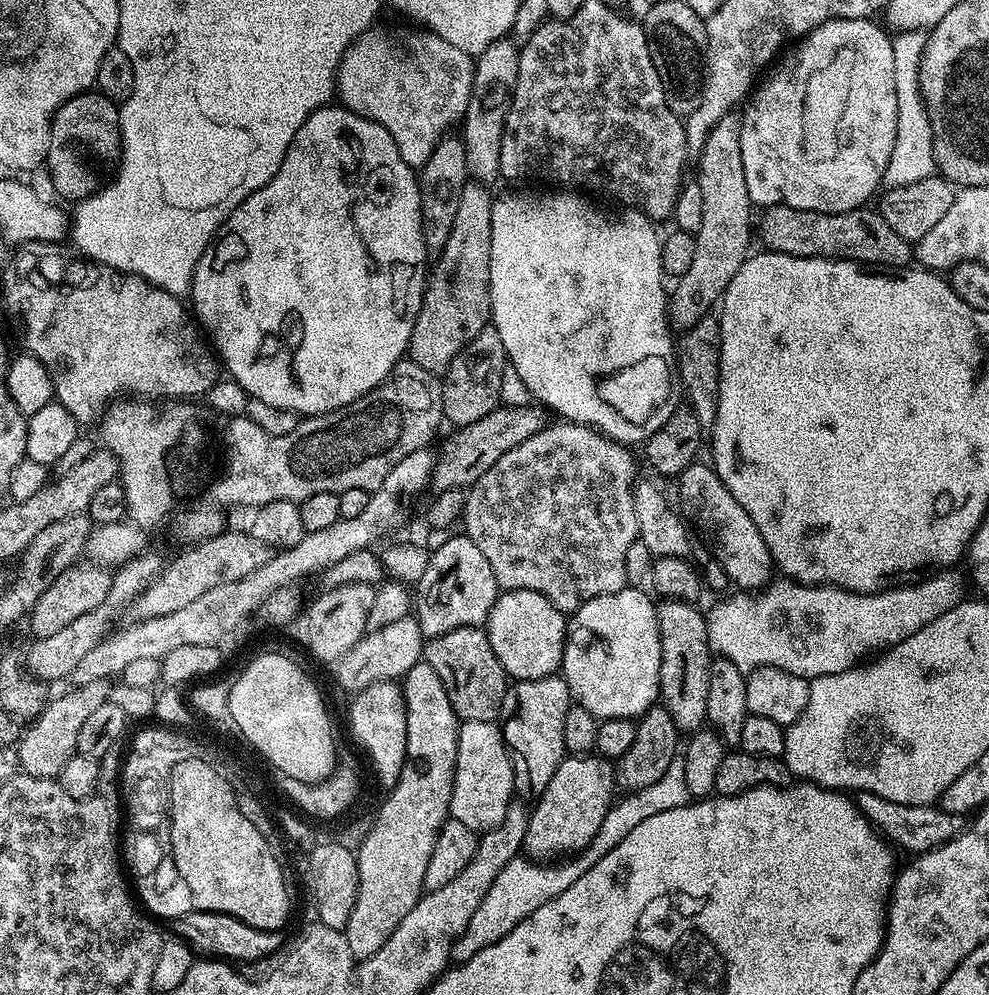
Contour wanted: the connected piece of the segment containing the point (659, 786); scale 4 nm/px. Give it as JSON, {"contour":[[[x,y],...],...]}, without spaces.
{"contour":[[[683,763],[672,764],[667,774],[658,778],[658,782],[622,796],[613,803],[611,810],[606,814],[598,834],[594,834],[594,838],[585,848],[565,859],[568,860],[565,864],[552,865],[552,862],[537,862],[532,858],[517,858],[510,861],[502,870],[502,874],[494,878],[494,886],[490,886],[478,910],[474,910],[474,918],[470,918],[466,930],[460,933],[455,941],[455,955],[460,956],[461,961],[465,961],[478,954],[478,950],[498,942],[498,938],[506,938],[506,934],[510,934],[510,930],[514,930],[518,922],[530,918],[530,914],[534,914],[538,906],[546,906],[554,898],[558,898],[562,890],[574,886],[574,882],[578,882],[578,878],[582,878],[582,874],[586,874],[586,870],[590,870],[590,866],[594,866],[598,858],[610,854],[610,850],[614,850],[614,846],[618,846],[618,842],[622,842],[622,838],[626,838],[626,834],[630,834],[634,826],[646,822],[646,818],[654,818],[654,814],[662,814],[662,810],[674,810],[689,803],[690,793]]]}

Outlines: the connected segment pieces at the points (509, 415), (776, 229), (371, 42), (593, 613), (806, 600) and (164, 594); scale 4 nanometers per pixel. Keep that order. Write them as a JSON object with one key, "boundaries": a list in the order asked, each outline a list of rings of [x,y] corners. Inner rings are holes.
{"boundaries":[[[[529,406],[526,408],[499,407],[486,418],[478,418],[478,422],[463,425],[457,432],[456,437],[444,448],[444,453],[439,453],[432,471],[431,487],[437,493],[450,490],[451,488],[464,488],[475,484],[483,469],[494,466],[506,450],[526,442],[534,434],[538,434],[546,427],[544,420],[545,409],[540,406]]],[[[777,206],[763,213],[764,221],[761,224],[759,221],[758,236],[764,239],[765,249],[787,256],[852,260],[855,264],[883,266],[888,270],[907,269],[914,260],[913,245],[890,230],[879,211],[871,212],[870,209],[865,206],[849,212],[797,212]]],[[[376,31],[363,32],[344,51],[334,92],[343,107],[378,122],[394,138],[402,162],[419,170],[451,129],[448,127],[455,120],[463,121],[476,66],[473,57],[450,46],[441,36],[416,36],[408,48],[400,49],[386,33]]],[[[625,586],[617,592],[602,594],[598,598],[590,598],[590,602],[582,605],[577,612],[571,613],[566,624],[566,643],[564,645],[564,662],[562,675],[568,681],[573,697],[578,701],[579,707],[588,711],[589,714],[605,720],[624,720],[627,718],[639,718],[657,703],[660,695],[660,622],[656,618],[656,604],[640,588]]],[[[943,569],[918,584],[867,593],[776,578],[760,591],[740,590],[706,608],[708,646],[746,674],[765,667],[807,680],[844,673],[868,655],[901,644],[960,604],[966,576],[957,570]]],[[[225,530],[211,540],[201,540],[189,552],[181,554],[177,560],[167,561],[166,567],[154,583],[151,584],[136,600],[134,614],[136,620],[162,618],[162,614],[174,614],[174,610],[182,610],[189,602],[195,602],[214,590],[214,586],[226,586],[230,582],[238,582],[246,578],[246,574],[254,574],[274,554],[274,549],[266,546],[266,542],[258,542],[251,531],[231,532]]]]}

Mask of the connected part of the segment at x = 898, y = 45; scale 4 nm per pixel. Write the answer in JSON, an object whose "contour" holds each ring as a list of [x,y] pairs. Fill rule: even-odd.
{"contour":[[[906,32],[892,36],[894,50],[894,90],[898,94],[898,126],[894,138],[894,150],[890,150],[888,163],[889,181],[897,188],[905,188],[919,180],[930,178],[937,171],[932,150],[932,123],[924,109],[920,96],[920,53],[917,33]]]}

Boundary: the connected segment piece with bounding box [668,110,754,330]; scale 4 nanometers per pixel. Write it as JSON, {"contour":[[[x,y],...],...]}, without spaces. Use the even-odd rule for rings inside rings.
{"contour":[[[737,111],[728,112],[715,123],[714,128],[707,135],[703,150],[699,153],[696,168],[700,171],[698,183],[702,192],[702,224],[695,232],[696,249],[694,250],[694,262],[690,262],[690,270],[686,270],[684,276],[675,281],[676,289],[671,289],[668,302],[668,319],[671,327],[683,330],[694,326],[702,317],[709,315],[708,308],[717,303],[723,297],[724,291],[730,286],[734,274],[744,265],[750,255],[748,243],[754,240],[754,220],[752,224],[752,211],[754,205],[748,198],[746,190],[746,176],[742,170],[741,150],[741,122],[743,117]]]}

